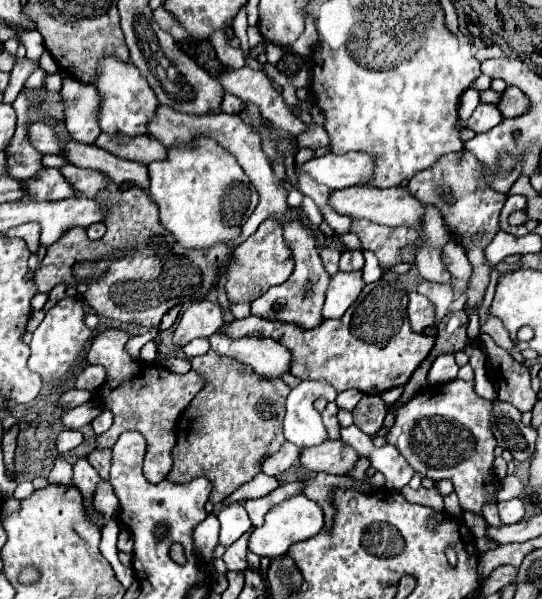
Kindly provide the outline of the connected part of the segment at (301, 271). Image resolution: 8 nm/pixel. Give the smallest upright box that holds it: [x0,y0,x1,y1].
[251,220,329,328]

